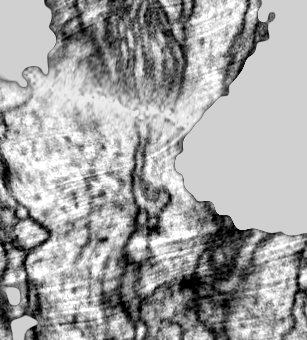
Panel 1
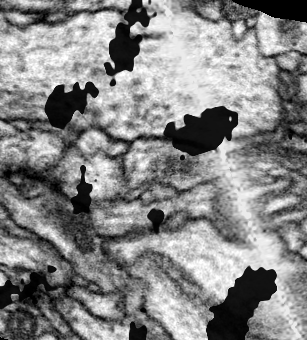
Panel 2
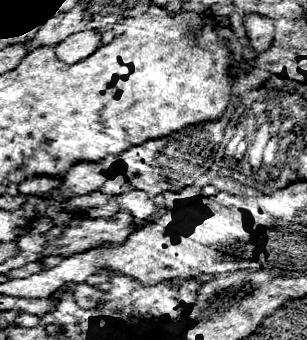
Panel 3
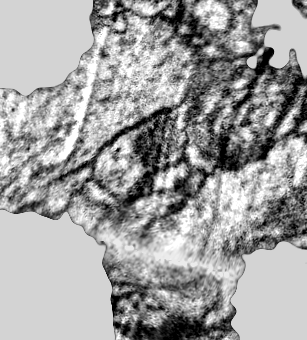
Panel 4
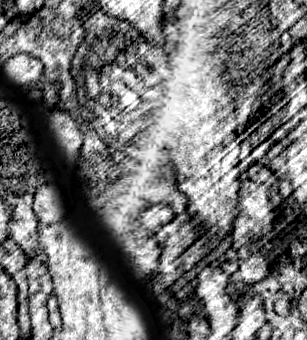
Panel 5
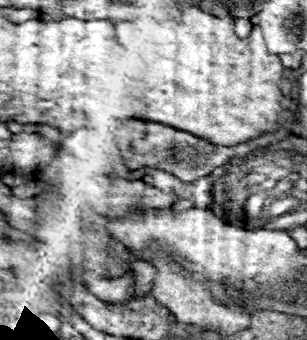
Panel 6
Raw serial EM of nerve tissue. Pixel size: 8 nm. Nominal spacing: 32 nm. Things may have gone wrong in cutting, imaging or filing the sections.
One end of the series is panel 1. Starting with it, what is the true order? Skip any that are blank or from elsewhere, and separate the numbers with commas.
1, 2, 6, 4, 5, 3

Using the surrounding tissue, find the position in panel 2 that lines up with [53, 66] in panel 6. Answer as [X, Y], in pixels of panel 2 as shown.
[60, 65]

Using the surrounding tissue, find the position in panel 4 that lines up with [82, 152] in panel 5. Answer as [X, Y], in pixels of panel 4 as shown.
[172, 108]

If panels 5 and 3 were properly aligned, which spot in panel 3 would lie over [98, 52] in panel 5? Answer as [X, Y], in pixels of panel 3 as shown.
[290, 100]

